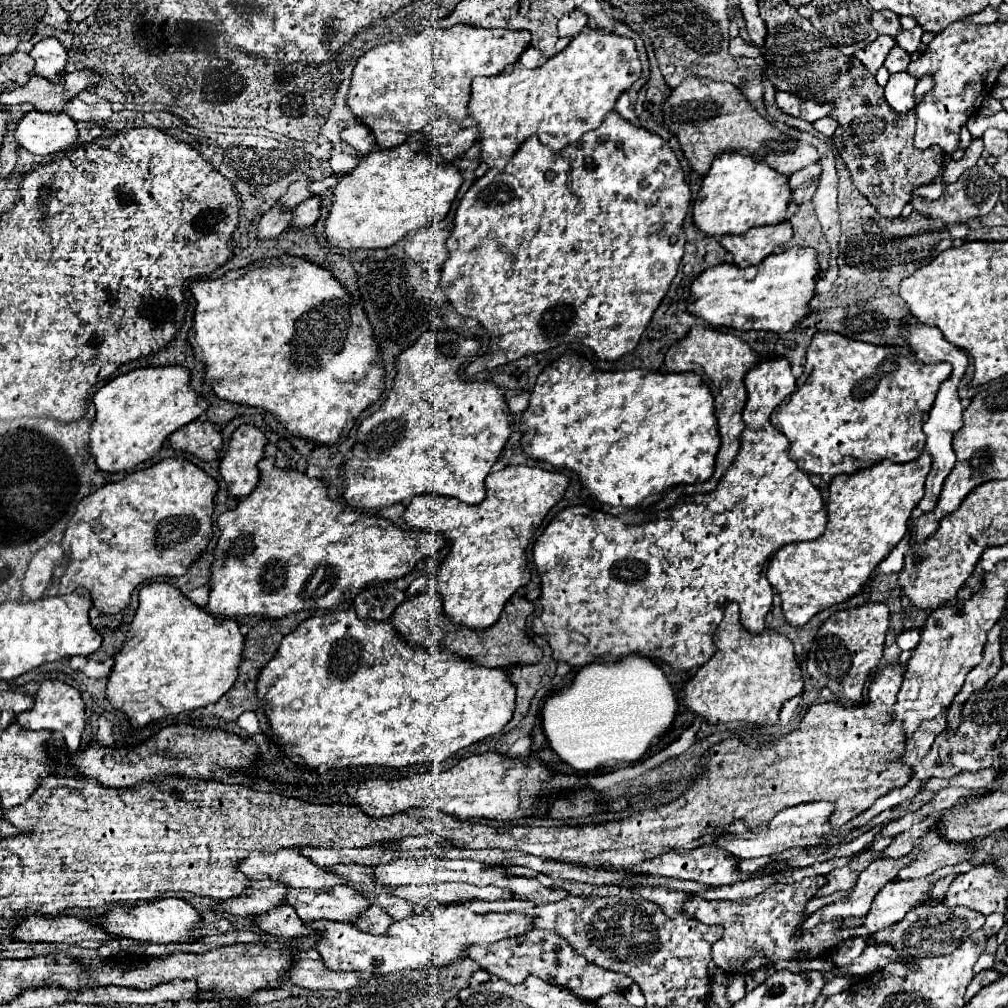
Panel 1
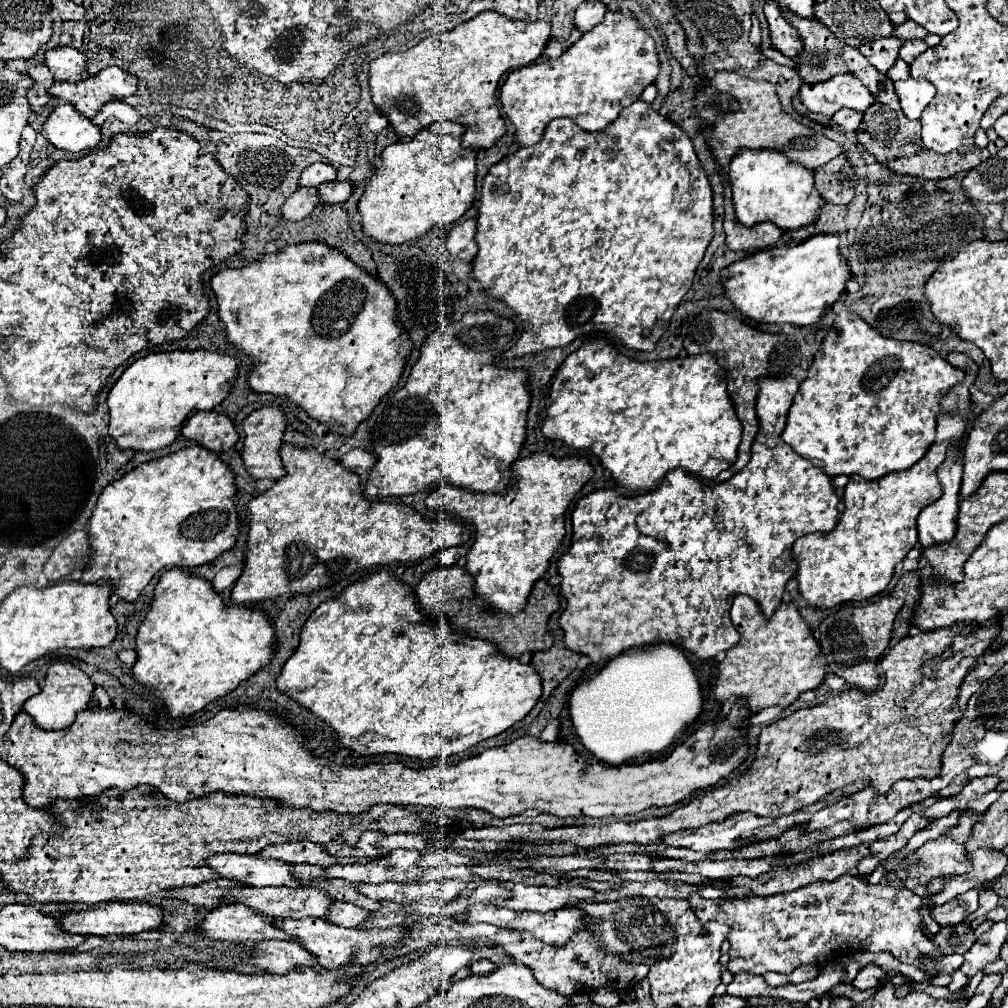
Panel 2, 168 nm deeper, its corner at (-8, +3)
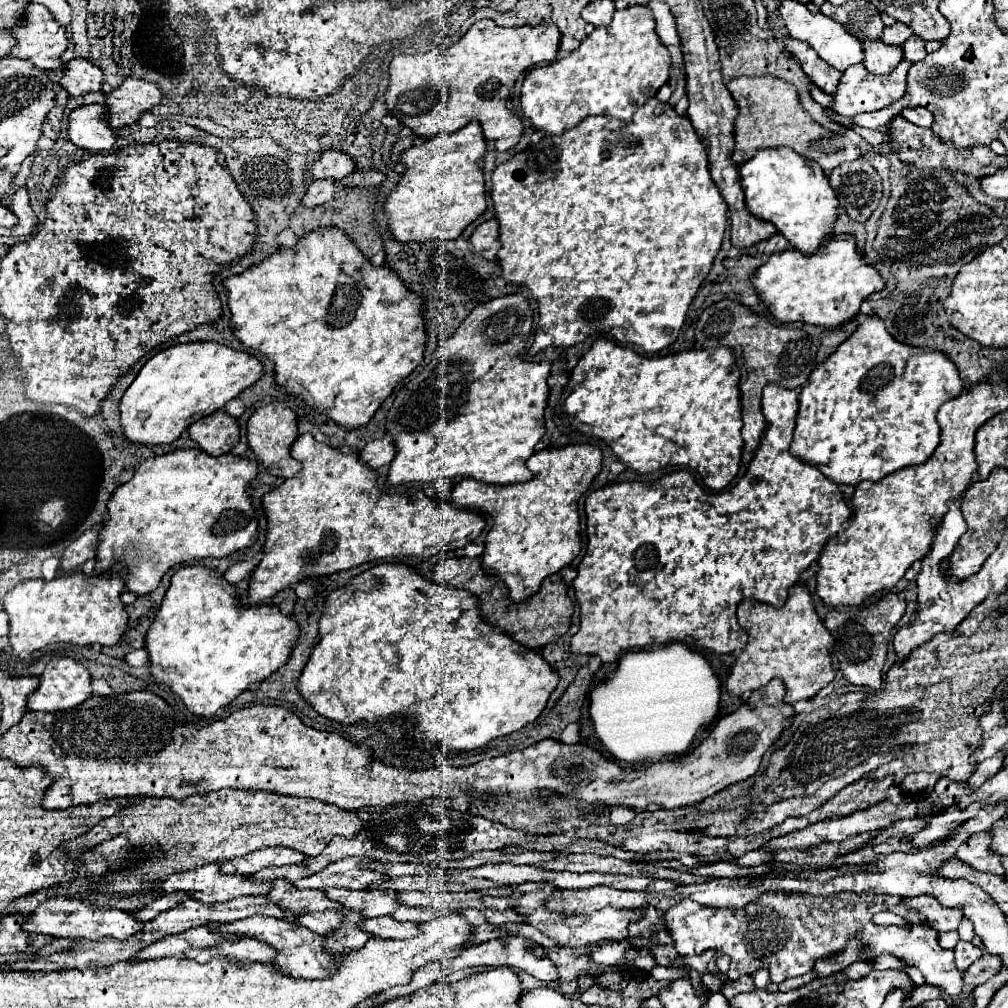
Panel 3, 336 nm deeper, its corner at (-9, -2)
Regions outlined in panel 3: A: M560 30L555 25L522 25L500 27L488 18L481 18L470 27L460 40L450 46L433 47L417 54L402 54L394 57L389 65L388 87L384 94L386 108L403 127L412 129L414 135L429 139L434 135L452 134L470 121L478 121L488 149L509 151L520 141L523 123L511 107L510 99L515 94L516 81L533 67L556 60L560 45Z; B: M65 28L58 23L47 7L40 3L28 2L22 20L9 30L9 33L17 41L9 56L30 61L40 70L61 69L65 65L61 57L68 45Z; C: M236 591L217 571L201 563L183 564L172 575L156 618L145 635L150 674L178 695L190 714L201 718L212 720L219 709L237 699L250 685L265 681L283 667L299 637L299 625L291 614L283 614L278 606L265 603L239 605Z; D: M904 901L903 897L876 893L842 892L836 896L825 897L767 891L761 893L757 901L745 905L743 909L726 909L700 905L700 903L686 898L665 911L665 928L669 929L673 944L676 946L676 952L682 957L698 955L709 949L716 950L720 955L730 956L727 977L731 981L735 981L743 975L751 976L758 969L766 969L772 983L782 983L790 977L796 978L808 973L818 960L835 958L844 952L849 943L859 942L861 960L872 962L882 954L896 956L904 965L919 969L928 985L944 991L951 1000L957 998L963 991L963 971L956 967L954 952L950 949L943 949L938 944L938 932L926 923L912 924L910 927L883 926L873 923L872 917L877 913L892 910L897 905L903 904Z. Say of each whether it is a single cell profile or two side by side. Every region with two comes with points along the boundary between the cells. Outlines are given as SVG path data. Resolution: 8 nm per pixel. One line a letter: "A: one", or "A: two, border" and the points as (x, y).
A: one
B: one
C: one
D: one

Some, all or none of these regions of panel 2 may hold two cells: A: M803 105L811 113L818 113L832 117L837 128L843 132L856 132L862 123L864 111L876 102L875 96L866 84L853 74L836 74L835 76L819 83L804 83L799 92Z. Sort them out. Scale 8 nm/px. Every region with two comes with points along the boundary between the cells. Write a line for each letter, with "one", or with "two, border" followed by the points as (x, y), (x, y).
A: two, border (863, 112), (843, 107), (832, 117)

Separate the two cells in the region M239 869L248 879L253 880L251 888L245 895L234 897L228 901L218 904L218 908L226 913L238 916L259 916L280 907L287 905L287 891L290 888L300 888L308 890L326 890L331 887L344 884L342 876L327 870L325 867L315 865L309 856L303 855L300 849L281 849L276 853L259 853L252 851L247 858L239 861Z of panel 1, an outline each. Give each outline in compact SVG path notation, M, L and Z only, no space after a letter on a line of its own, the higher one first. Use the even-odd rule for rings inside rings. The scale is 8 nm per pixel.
M281 849L276 853L259 853L252 851L247 858L239 861L239 869L248 879L258 880L272 880L274 882L284 883L290 888L300 888L308 890L326 890L331 887L344 884L345 881L342 876L327 870L325 867L315 865L309 856L303 855L300 849Z
M258 880L251 884L245 895L234 897L218 904L218 908L226 913L238 916L259 916L287 905L288 885L272 880Z

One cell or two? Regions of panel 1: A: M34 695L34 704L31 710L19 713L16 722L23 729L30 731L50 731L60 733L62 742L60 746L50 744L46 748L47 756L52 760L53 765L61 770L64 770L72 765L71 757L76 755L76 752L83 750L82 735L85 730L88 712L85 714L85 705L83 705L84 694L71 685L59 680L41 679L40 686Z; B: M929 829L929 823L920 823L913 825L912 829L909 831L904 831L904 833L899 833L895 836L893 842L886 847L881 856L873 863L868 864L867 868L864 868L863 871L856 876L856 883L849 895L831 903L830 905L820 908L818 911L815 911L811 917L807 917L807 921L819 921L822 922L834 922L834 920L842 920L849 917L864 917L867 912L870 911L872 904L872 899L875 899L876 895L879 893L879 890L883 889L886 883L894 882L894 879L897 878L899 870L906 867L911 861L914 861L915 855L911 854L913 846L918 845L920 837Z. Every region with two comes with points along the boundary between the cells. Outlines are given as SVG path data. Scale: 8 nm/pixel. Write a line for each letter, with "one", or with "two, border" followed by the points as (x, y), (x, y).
A: one
B: two, border (910, 854), (894, 858), (879, 858)

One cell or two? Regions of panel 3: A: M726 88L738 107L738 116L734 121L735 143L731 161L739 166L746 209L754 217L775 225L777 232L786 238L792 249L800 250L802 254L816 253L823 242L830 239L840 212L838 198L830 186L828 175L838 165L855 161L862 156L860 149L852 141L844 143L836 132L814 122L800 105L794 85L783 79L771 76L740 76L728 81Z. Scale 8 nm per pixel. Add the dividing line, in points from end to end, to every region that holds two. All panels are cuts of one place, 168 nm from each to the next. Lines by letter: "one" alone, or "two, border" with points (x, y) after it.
A: two, border (739, 166), (760, 148), (788, 146), (805, 158), (813, 160), (827, 175)

